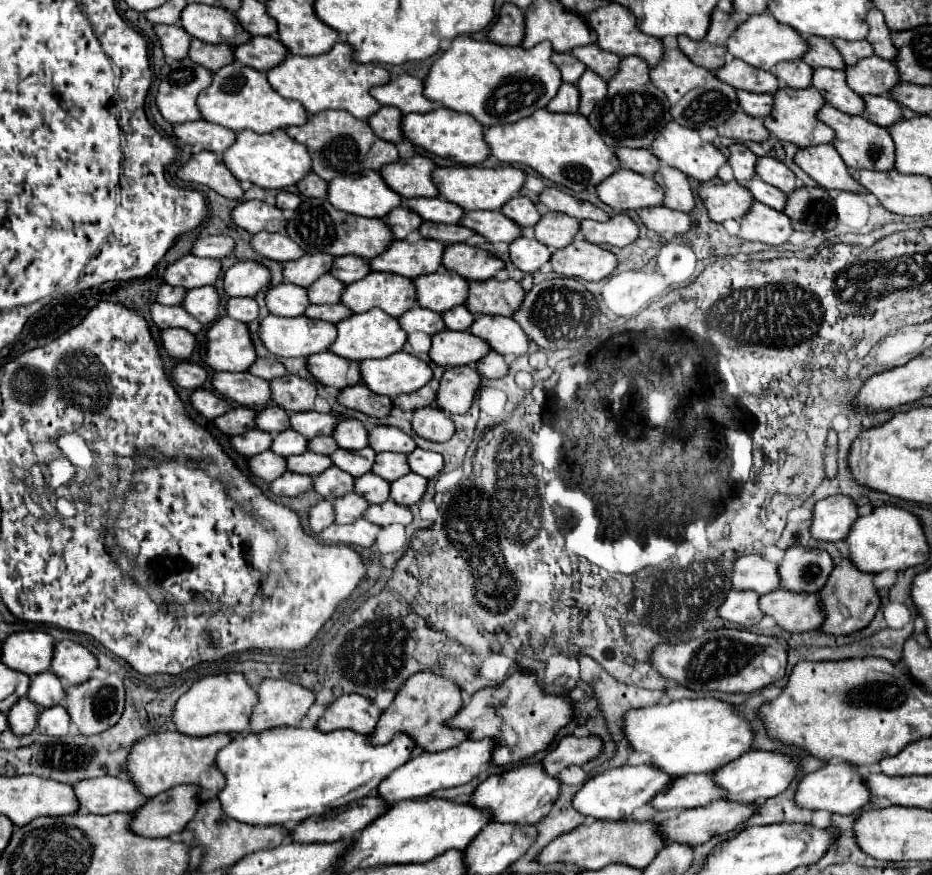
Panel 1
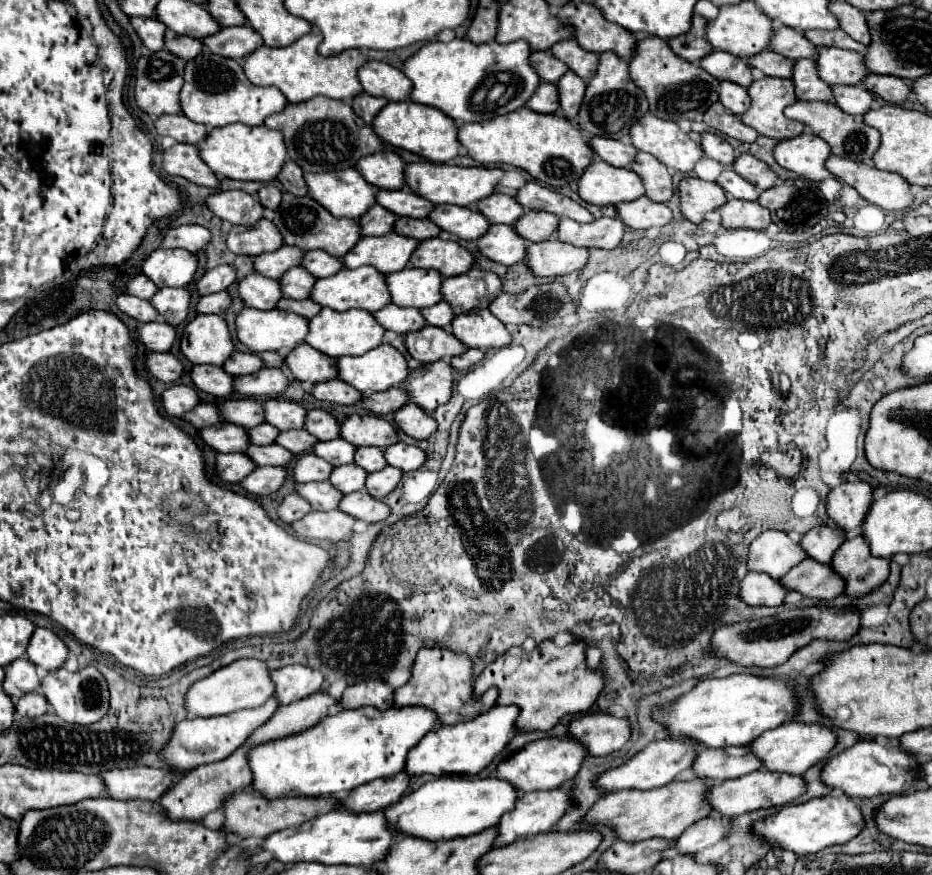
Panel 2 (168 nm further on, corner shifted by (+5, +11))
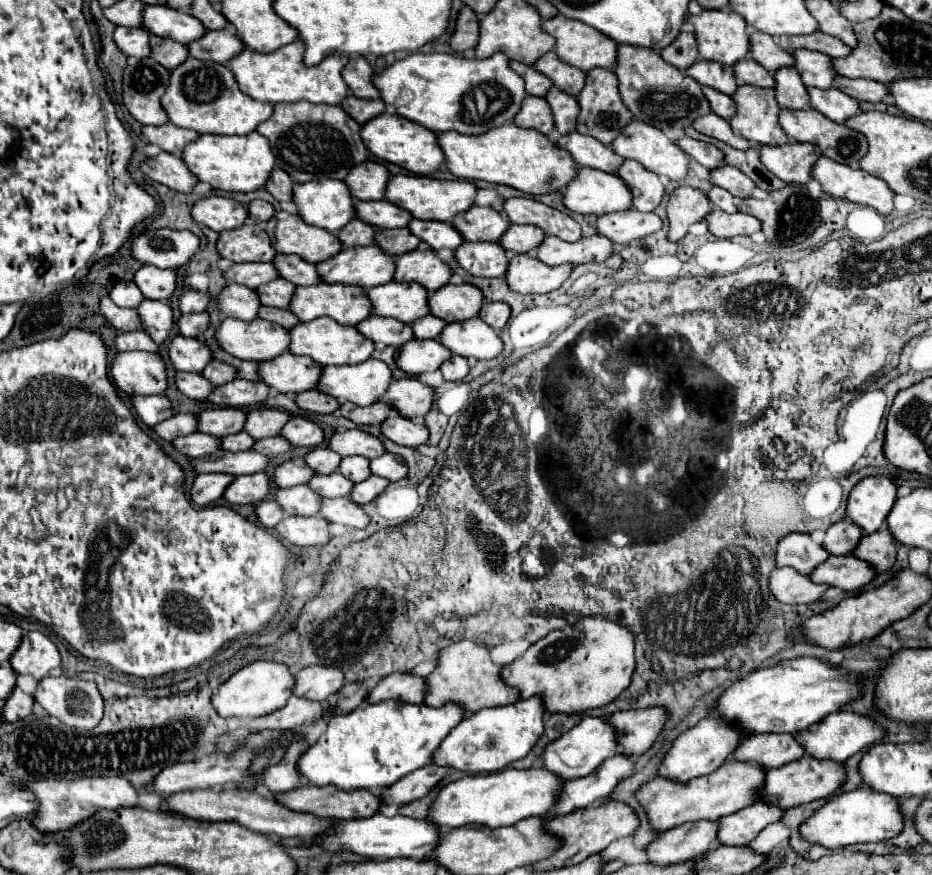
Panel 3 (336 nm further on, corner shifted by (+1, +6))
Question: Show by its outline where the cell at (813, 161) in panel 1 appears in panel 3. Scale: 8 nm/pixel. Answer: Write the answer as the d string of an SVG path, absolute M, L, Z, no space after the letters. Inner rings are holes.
M785 143L779 147L761 147L761 163L781 181L805 185L811 181L811 167L819 157L819 149L807 143Z

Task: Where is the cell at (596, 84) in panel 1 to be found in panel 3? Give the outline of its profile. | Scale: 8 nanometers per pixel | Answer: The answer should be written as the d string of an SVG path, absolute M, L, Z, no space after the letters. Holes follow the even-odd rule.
M551 87L549 93L545 95L545 101L551 107L553 113L553 121L555 121L555 129L565 135L569 131L575 129L575 119L579 113L579 105L573 97L561 93L557 87Z

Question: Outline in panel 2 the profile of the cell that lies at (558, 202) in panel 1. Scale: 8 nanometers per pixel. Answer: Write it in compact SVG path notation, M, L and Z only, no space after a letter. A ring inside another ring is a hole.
M527 182L517 192L517 200L527 210L547 210L547 212L557 214L559 218L571 218L577 222L593 222L595 220L587 208L583 208L575 200L571 200L547 186L541 186L539 182Z

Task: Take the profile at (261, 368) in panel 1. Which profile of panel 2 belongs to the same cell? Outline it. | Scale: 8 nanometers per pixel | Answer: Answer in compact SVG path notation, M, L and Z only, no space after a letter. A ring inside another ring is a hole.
M233 352L231 358L223 364L223 368L233 376L245 376L249 372L259 372L263 360L251 352Z

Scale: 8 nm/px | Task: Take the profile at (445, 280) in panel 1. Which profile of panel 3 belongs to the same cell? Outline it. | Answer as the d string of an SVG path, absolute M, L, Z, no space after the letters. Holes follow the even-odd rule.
M389 281L365 291L371 301L373 315L393 317L403 323L413 323L429 315L427 291L419 283L397 283Z

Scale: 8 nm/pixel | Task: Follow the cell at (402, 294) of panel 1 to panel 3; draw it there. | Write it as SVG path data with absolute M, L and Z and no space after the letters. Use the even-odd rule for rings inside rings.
M317 283L317 285L311 285L311 287L297 287L293 297L291 297L289 311L301 321L313 321L321 315L327 315L327 317L335 319L341 325L357 325L357 323L361 323L363 319L369 317L371 307L369 307L369 299L365 297L361 287Z

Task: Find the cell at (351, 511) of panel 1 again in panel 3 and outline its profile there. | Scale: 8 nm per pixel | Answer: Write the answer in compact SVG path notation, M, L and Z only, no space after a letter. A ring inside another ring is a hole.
M295 485L289 489L277 489L275 501L279 503L285 515L311 517L317 515L321 497L317 497L317 493L313 493L307 485Z

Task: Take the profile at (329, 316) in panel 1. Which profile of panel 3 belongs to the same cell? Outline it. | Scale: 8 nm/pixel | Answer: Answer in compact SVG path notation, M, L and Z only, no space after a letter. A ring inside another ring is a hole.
M263 307L259 313L257 313L259 319L265 319L265 321L271 321L271 323L277 323L281 325L283 329L291 329L299 323L297 317L293 317L289 313L289 309L273 309L273 307Z

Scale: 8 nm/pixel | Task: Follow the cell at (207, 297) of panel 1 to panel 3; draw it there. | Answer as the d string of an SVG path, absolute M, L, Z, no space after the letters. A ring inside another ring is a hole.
M145 299L137 307L137 315L141 315L143 331L147 331L155 343L163 343L173 329L173 311L165 301Z

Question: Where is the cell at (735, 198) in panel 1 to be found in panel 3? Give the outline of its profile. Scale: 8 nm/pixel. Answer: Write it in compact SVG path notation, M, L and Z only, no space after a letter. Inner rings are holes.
M677 187L667 201L667 219L669 219L667 239L671 243L677 243L681 237L685 237L689 225L703 221L709 211L711 203L707 195L703 195L699 189L693 187Z

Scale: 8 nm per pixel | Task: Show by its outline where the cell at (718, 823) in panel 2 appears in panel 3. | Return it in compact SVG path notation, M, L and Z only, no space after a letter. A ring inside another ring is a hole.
M755 801L753 805L719 821L719 841L723 845L749 845L759 831L781 821L783 815L785 809L777 809L777 805L765 805L765 801Z

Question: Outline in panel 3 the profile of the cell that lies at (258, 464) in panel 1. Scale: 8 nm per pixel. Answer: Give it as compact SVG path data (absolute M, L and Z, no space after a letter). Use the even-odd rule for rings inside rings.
M205 473L205 475L197 475L191 487L191 499L195 505L199 507L207 507L213 501L217 501L223 491L227 489L227 485L233 481L231 475L223 475L223 473Z

